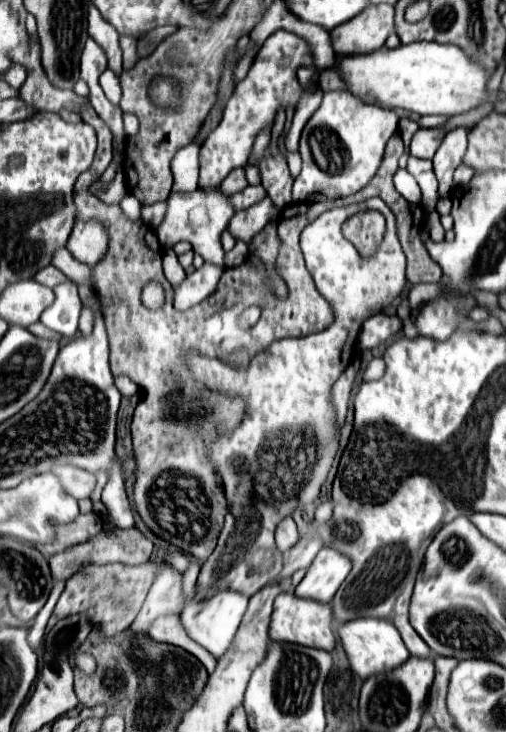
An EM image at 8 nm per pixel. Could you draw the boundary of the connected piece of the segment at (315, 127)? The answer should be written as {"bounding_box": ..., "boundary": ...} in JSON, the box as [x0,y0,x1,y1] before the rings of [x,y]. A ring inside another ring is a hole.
{"bounding_box":[293,91,399,201],"boundary":[[[327,91],[321,107],[301,133],[299,153],[303,157],[303,169],[295,179],[293,199],[303,201],[309,193],[323,193],[333,199],[361,191],[375,177],[383,161],[385,145],[397,129],[397,121],[399,117],[393,109],[369,107],[347,91]]]}

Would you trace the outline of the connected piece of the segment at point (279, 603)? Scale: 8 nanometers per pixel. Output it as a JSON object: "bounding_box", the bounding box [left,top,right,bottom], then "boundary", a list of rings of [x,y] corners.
{"bounding_box":[269,593,335,651],"boundary":[[[281,593],[277,601],[273,601],[273,619],[269,623],[269,639],[271,641],[291,641],[305,647],[331,651],[335,647],[335,637],[331,631],[331,605],[323,605],[311,599],[295,597],[293,593]]]}

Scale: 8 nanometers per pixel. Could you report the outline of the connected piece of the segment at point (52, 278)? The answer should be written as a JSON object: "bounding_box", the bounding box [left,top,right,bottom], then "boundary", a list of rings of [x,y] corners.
{"bounding_box":[35,265,67,287],"boundary":[[[47,265],[45,269],[41,269],[41,271],[35,275],[35,279],[37,279],[39,283],[47,285],[47,287],[55,287],[55,285],[67,281],[67,277],[65,277],[57,267],[53,267],[53,265]]]}

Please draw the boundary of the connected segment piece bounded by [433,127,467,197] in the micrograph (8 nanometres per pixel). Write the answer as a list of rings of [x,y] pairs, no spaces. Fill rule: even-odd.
[[[463,127],[449,131],[445,135],[435,157],[433,157],[433,167],[435,175],[439,181],[439,195],[449,197],[453,189],[453,171],[461,165],[461,157],[465,155],[467,149],[467,131]]]

